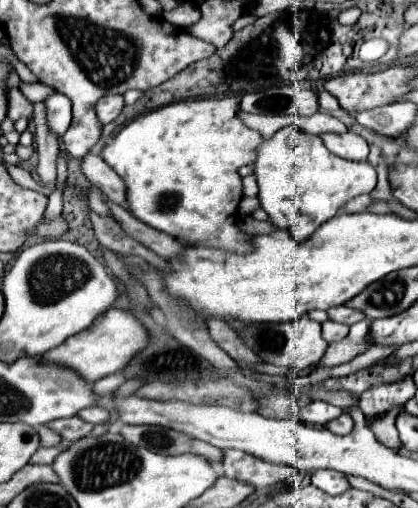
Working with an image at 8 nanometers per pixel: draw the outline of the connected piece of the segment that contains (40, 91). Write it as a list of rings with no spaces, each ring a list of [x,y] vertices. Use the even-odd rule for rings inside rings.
[[[21,81],[21,85],[19,85],[19,89],[21,89],[21,93],[25,95],[25,99],[31,101],[31,103],[39,103],[41,99],[49,97],[49,93],[55,93],[55,91],[49,89],[47,85],[39,85],[39,83],[23,83],[23,81]]]

